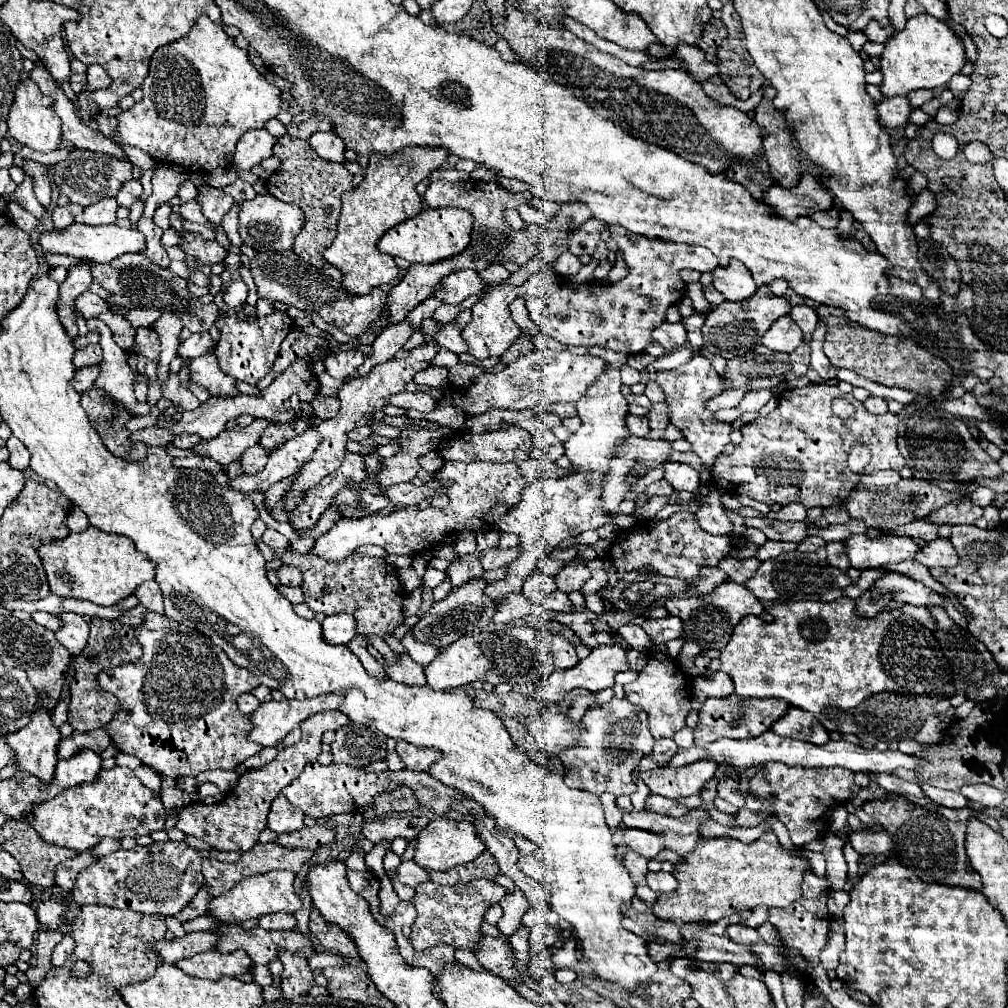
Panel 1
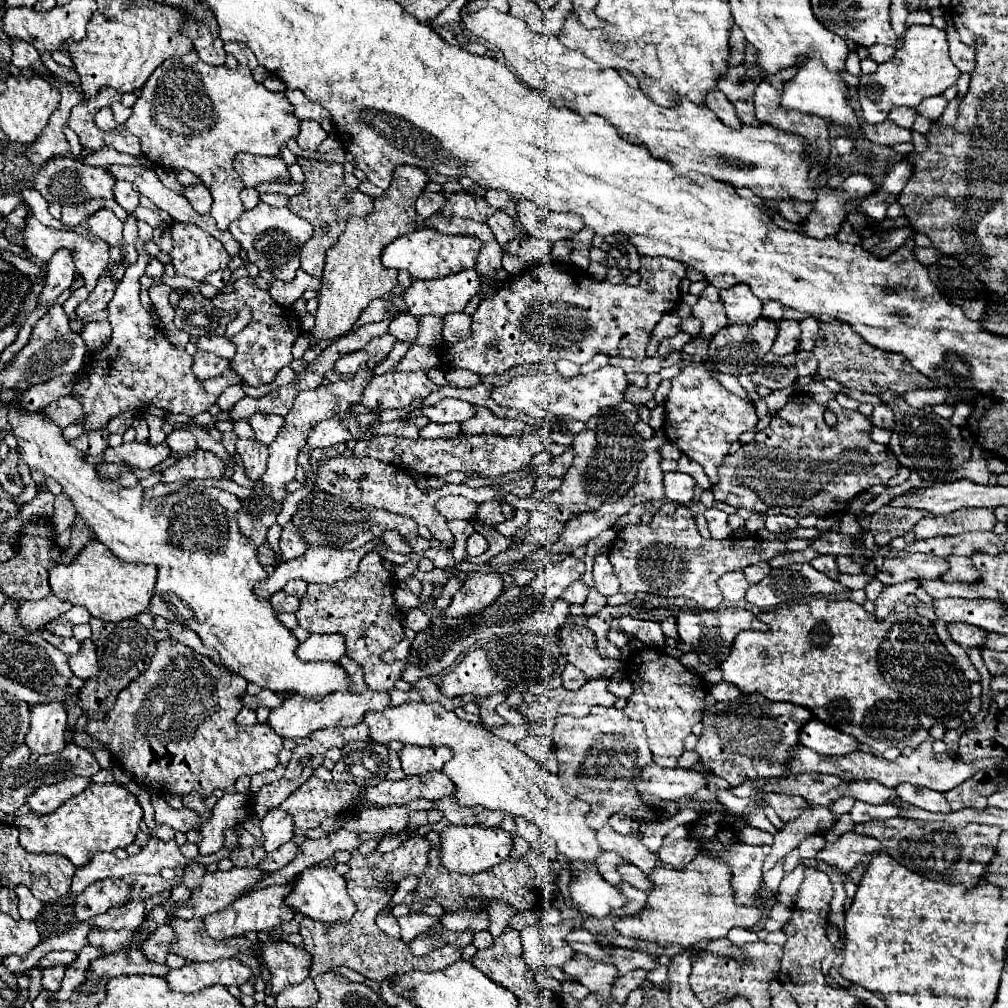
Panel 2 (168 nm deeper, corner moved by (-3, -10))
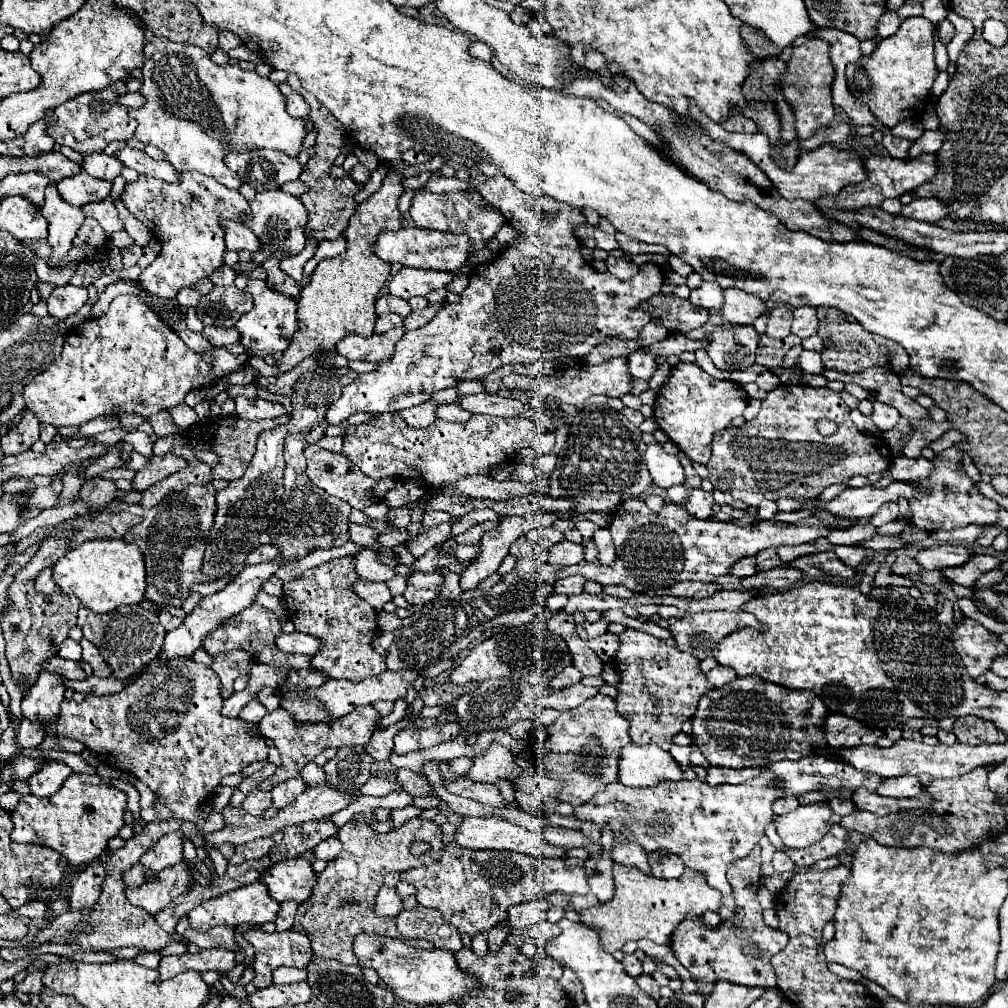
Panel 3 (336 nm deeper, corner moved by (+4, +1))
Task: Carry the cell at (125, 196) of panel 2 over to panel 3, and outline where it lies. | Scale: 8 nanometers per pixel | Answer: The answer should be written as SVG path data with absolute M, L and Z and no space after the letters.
M95 152L95 154L83 154L81 162L83 170L95 178L109 180L113 182L115 176L121 172L123 164L115 156L107 156L105 152Z

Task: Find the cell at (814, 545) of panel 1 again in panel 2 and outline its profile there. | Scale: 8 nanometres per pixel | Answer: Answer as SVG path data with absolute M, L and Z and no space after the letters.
M818 555L816 559L810 561L810 565L822 573L826 573L830 579L838 579L838 567L836 567L836 557L834 555Z

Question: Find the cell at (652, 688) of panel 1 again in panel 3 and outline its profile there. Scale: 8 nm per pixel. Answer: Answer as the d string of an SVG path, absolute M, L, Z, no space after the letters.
M633 628L617 634L617 638L619 648L613 656L615 668L621 674L615 698L617 712L629 720L629 736L633 744L655 744L669 750L673 746L673 736L681 732L681 724L693 718L699 698L713 686L701 672L697 658L675 650L673 638L661 640Z

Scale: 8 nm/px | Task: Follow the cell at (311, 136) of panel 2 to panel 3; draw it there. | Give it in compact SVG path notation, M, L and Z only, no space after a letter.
M281 82L281 84L279 84L279 90L281 90L281 94L287 98L287 112L289 112L291 116L295 116L295 118L307 118L307 114L309 114L307 102L305 102L287 82Z

